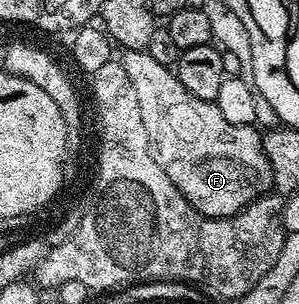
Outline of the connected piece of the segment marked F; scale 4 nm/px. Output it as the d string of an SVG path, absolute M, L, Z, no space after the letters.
M131 49L124 54L123 64L131 87L139 99L139 111L143 114L143 127L147 127L147 139L151 155L159 167L175 183L175 187L205 217L233 217L243 211L256 197L273 189L273 172L265 158L262 134L254 126L227 123L219 111L216 101L195 99L179 83L176 72L157 63L144 49Z

